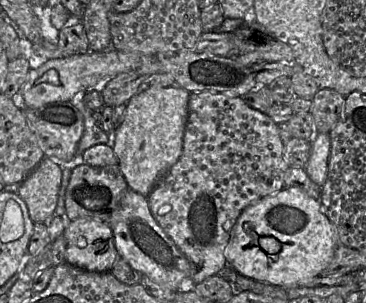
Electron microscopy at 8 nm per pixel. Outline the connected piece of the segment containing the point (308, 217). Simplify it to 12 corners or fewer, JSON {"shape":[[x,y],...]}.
{"shape":[[284,187],[247,207],[230,268],[274,286],[318,276],[338,246],[316,200]]}

